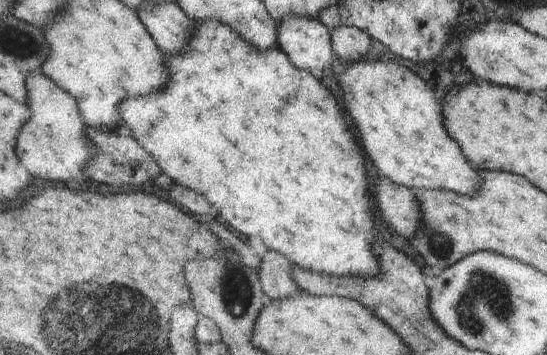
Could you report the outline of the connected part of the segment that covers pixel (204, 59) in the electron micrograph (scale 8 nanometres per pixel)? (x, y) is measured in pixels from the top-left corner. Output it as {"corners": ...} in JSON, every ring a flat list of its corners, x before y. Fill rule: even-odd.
{"corners":[[220,19,194,21,193,33,187,40,184,50,180,54,168,56,168,86,164,86,164,90,158,90,156,94,150,94,150,96,130,97,128,100,123,100,119,111,125,131,138,140,138,144,142,144,142,148,148,150,148,154,154,156,154,160,158,162,163,172,175,183,188,186,192,190,196,188,200,194,204,194,220,210,224,220,228,220,228,224,240,234,248,238,252,236,262,238,270,250,282,252,288,260,292,260,294,264,300,264,300,268,308,268,308,270,316,270,316,272,337,277,346,275,375,277,380,272,379,255,375,254,376,245,374,245,378,230,370,214,372,210,370,176,366,172,366,160,364,160,362,148,356,142,356,136,350,128,350,118,346,118,334,94,324,84,320,84,318,78,314,78,310,72,298,70,279,46,274,45,272,49,260,52]]}

